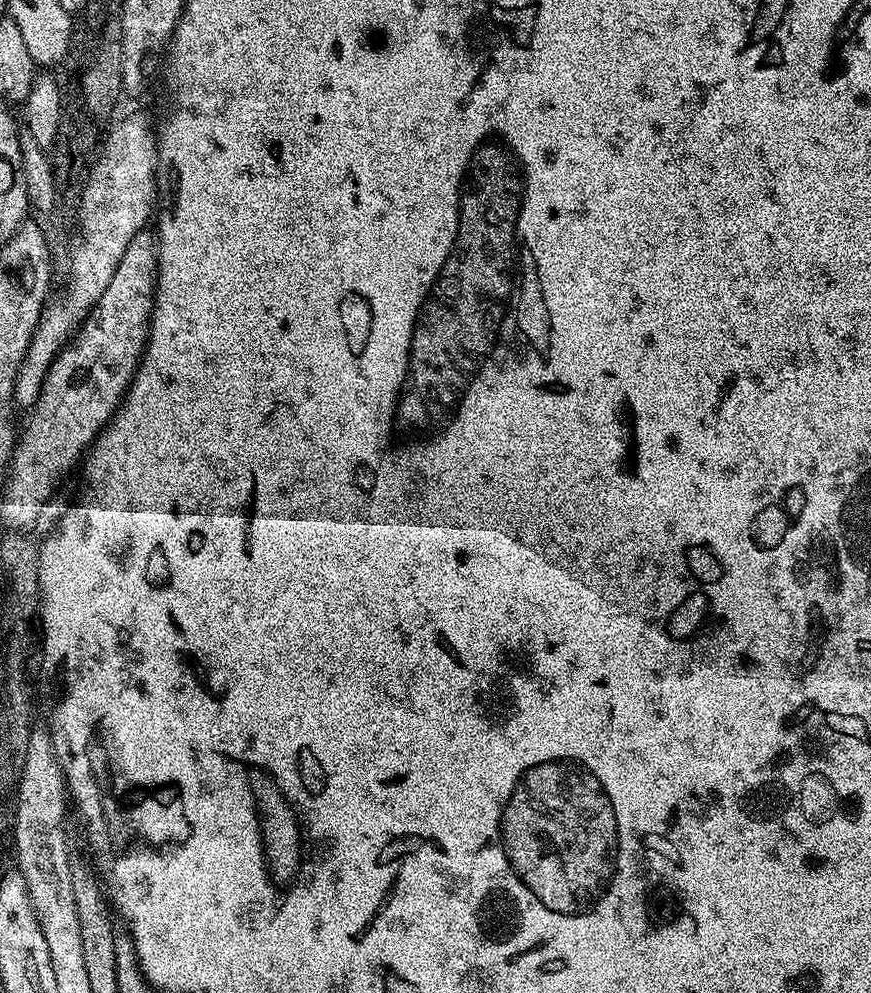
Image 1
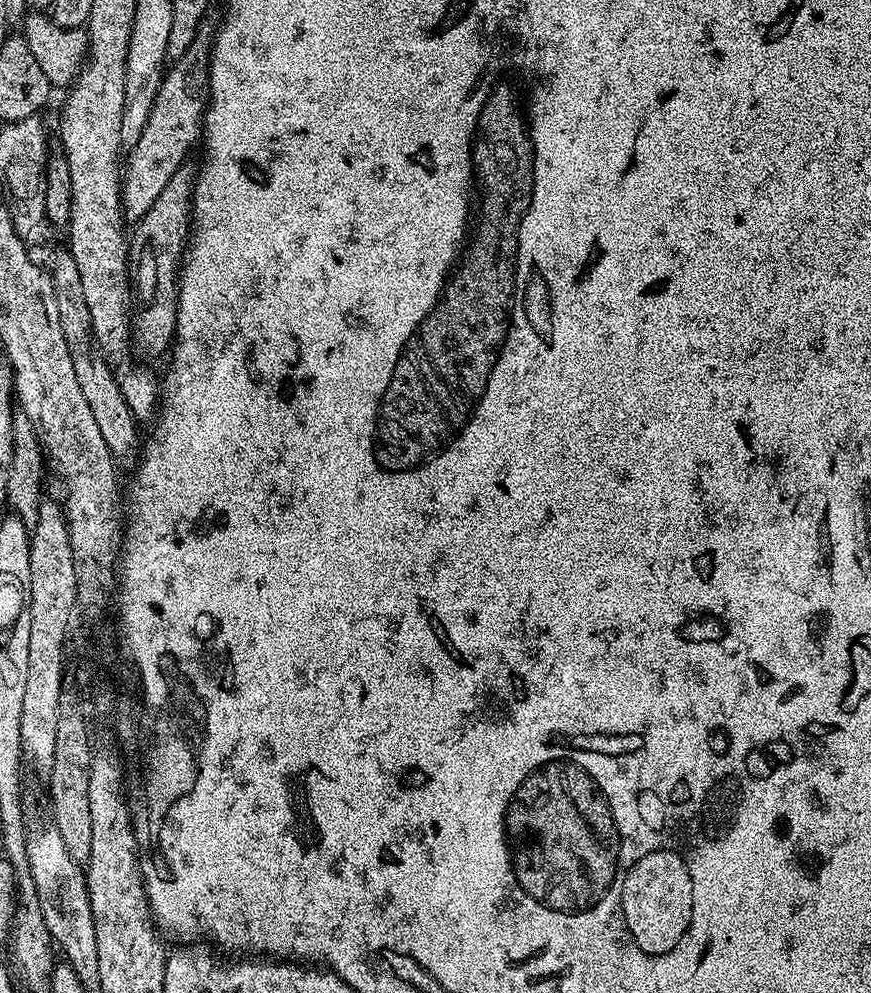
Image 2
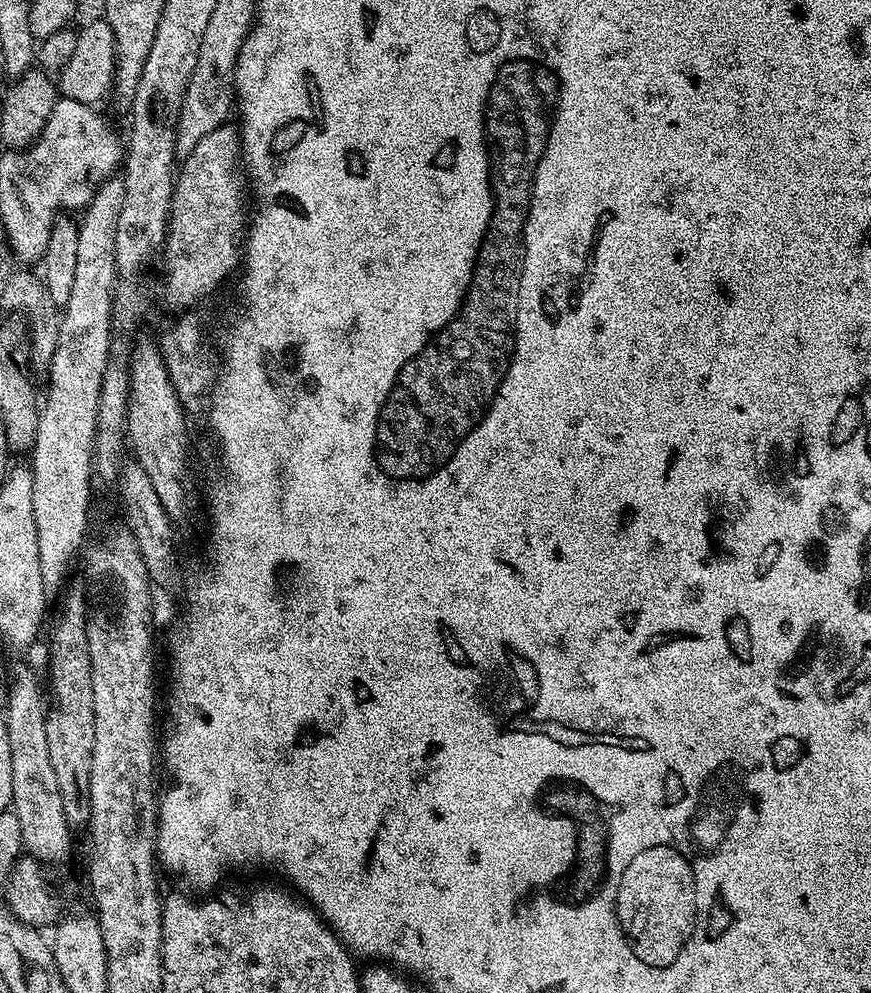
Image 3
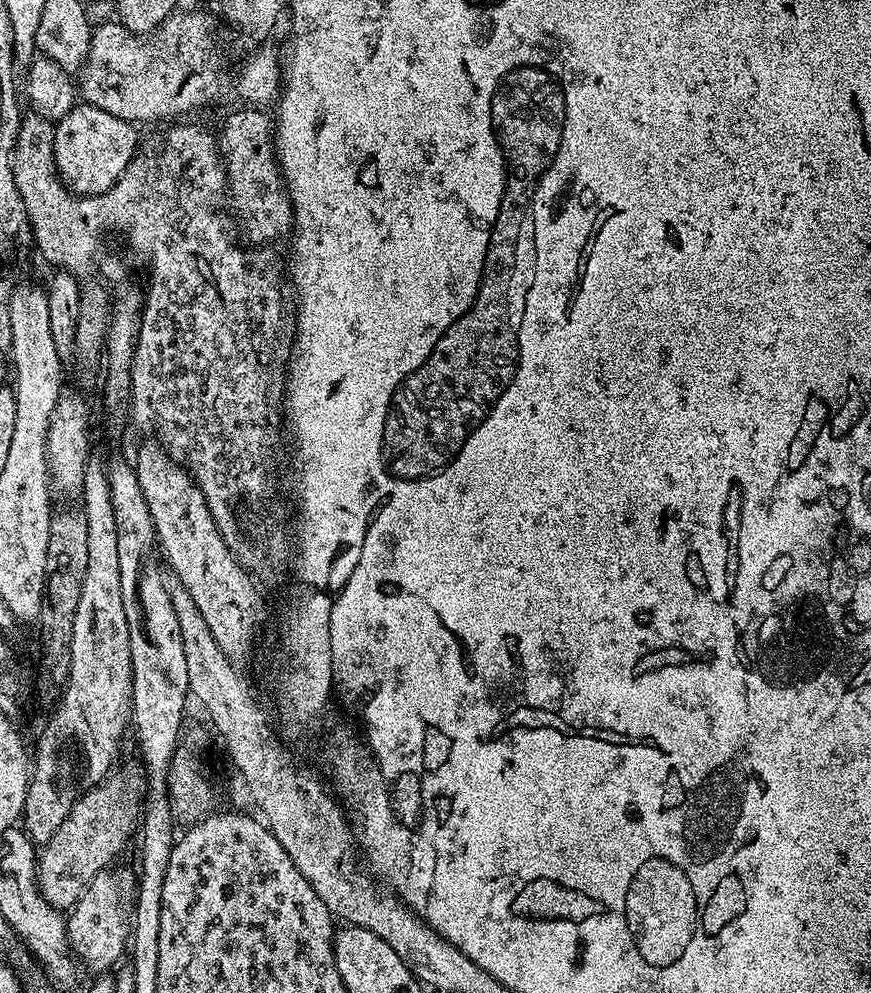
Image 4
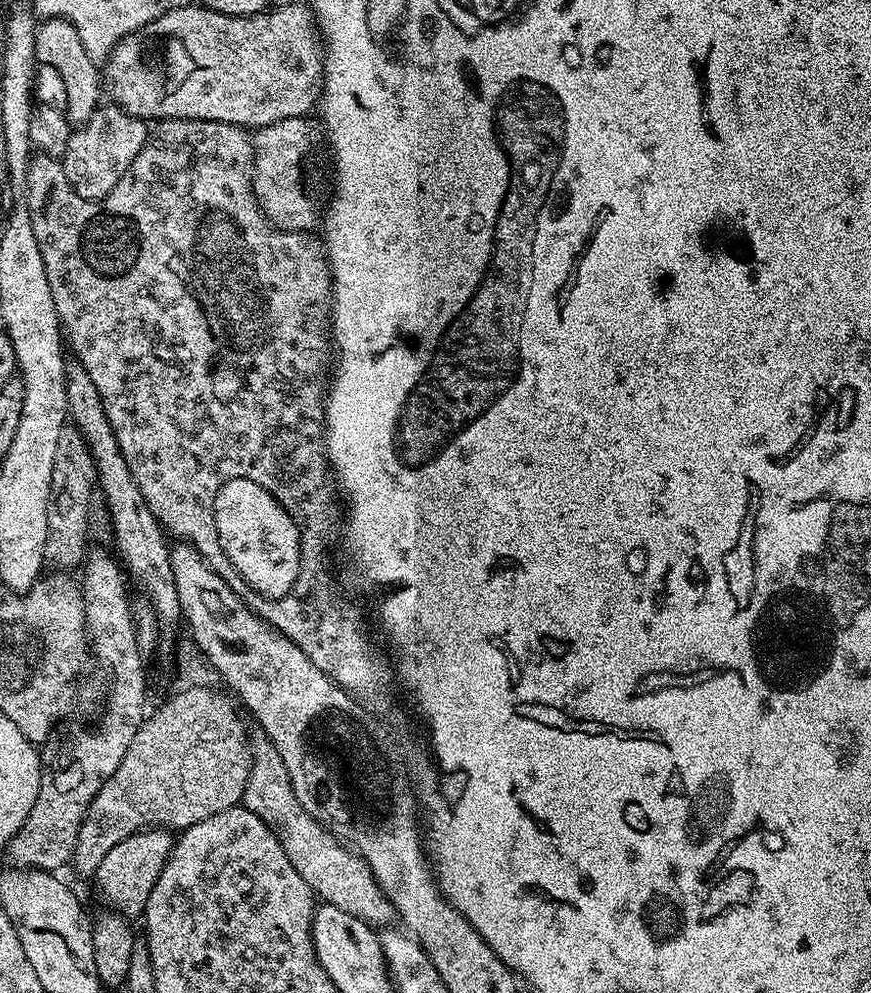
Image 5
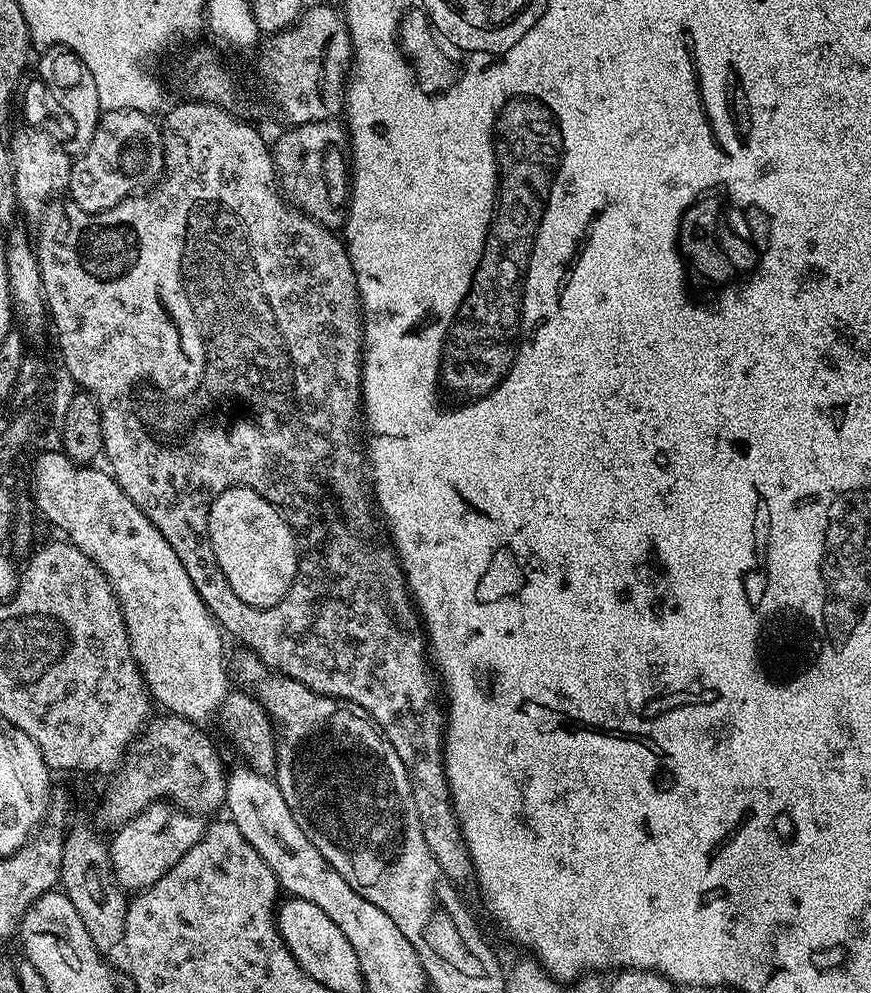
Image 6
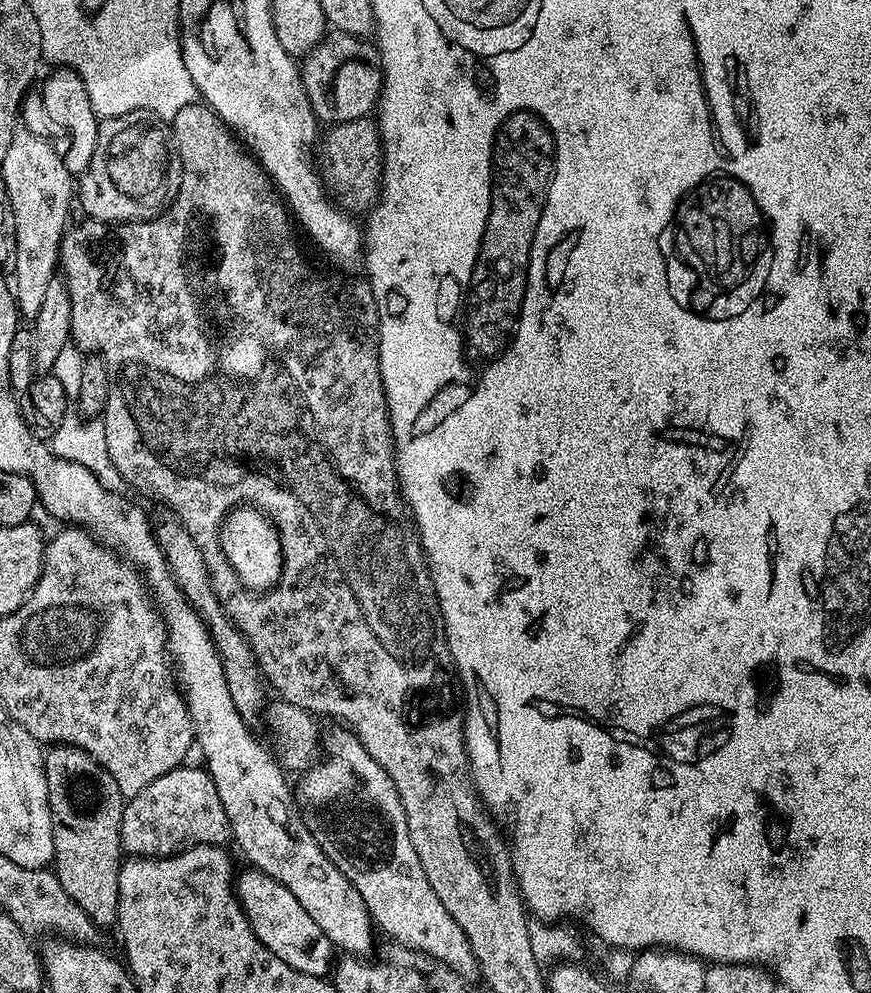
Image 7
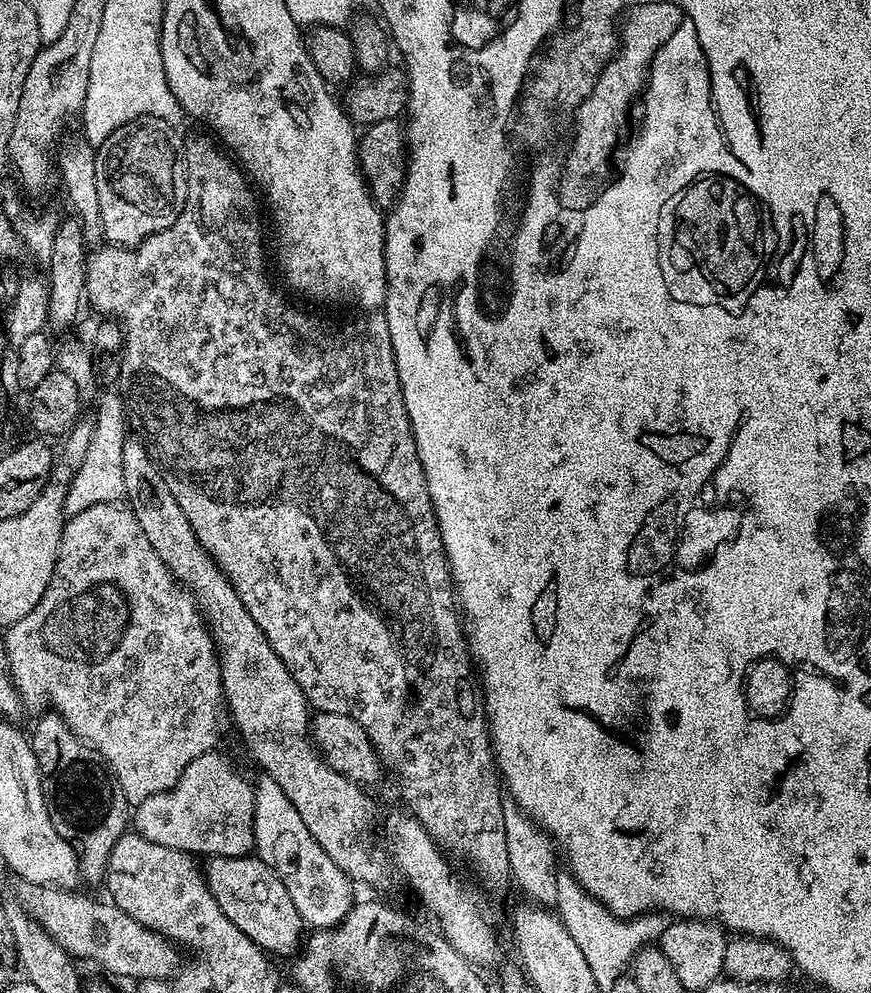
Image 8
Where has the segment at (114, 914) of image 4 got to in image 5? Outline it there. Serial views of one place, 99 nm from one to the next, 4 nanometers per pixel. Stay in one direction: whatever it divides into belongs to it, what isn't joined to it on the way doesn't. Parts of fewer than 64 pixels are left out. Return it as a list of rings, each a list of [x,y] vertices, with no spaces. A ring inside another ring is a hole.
[[[159,826],[146,828],[118,842],[118,846],[114,846],[114,850],[110,850],[106,858],[102,858],[94,874],[96,888],[100,891],[101,898],[108,903],[105,905],[125,918],[143,917],[150,890],[154,890],[154,882],[158,882],[168,857],[172,854],[173,843],[173,833]]]

